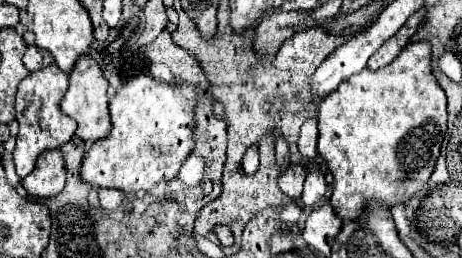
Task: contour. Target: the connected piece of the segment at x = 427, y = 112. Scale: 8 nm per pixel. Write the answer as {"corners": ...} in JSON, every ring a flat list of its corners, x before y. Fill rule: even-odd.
{"corners":[[426,41,408,43,390,65,378,71,366,67,342,81,336,91,320,101,316,119,318,155,334,177,330,203,344,221,358,219,372,201,394,207,396,203,406,203,418,191,426,191,446,133,446,95,432,75,430,45]]}

